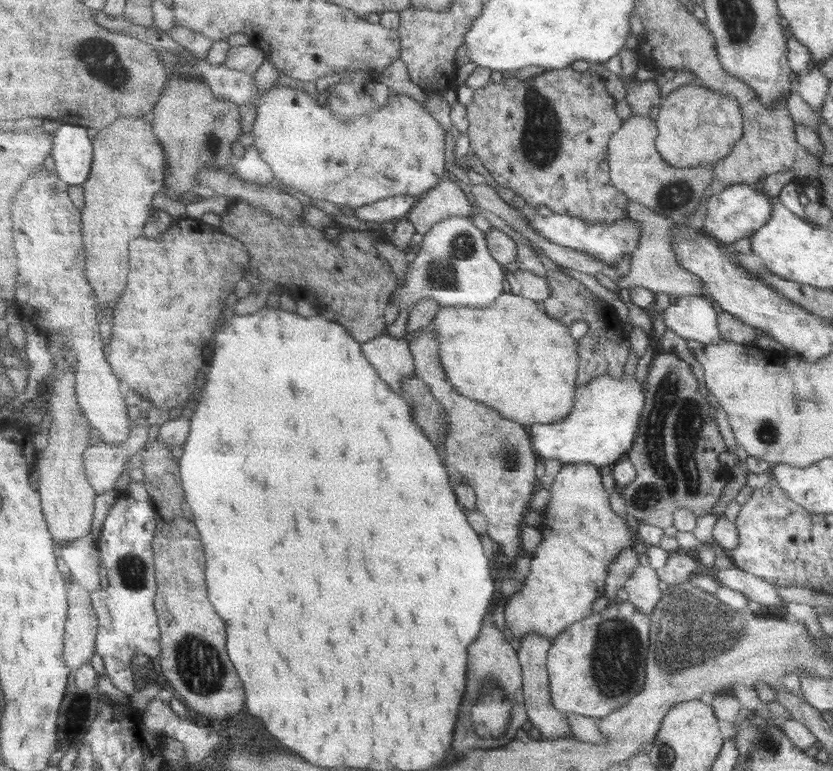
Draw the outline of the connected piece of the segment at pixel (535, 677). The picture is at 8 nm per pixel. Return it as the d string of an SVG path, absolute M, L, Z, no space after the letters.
M527 634L527 636L522 638L521 648L518 650L521 657L523 676L525 676L526 710L529 714L530 722L540 730L542 738L545 740L574 736L572 724L569 723L567 713L561 712L553 704L551 680L549 680L548 670L548 656L551 647L553 647L553 642L549 638L539 636L539 634Z

